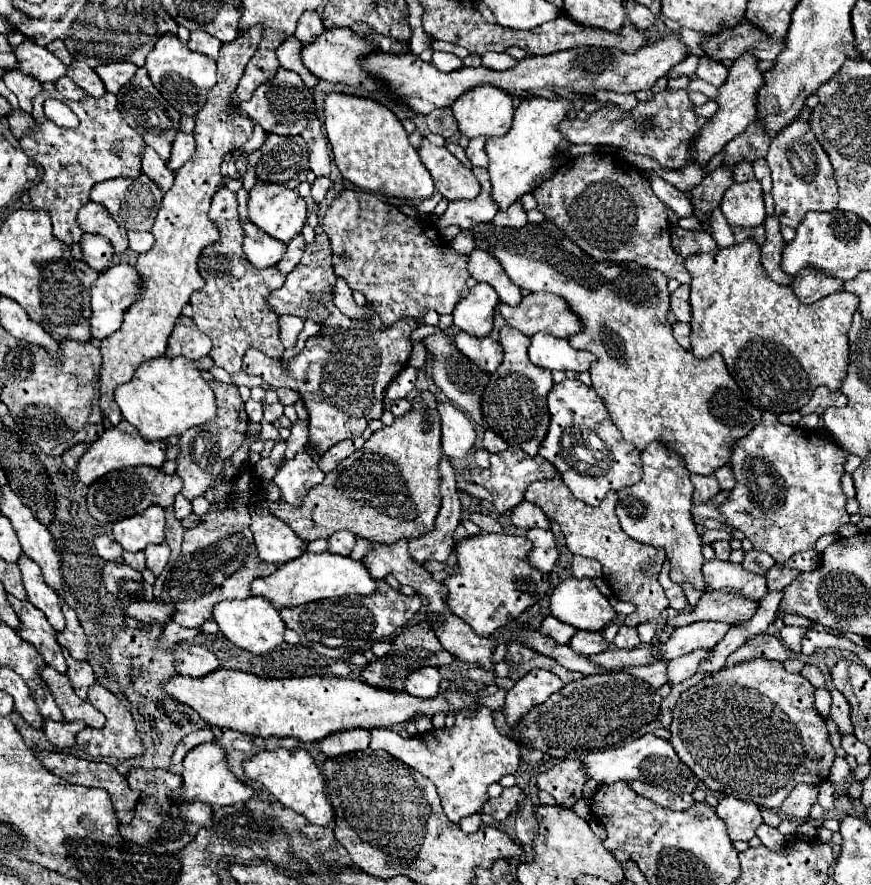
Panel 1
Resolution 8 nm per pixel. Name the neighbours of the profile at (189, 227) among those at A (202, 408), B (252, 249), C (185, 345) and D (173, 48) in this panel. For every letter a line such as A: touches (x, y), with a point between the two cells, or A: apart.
A: touches (129, 380)
B: apart
C: touches (171, 333)
D: touches (211, 88)

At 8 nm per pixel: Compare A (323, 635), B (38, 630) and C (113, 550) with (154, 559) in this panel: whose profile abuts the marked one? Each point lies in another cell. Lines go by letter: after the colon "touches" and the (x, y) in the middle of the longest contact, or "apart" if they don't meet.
A: apart
B: apart
C: apart

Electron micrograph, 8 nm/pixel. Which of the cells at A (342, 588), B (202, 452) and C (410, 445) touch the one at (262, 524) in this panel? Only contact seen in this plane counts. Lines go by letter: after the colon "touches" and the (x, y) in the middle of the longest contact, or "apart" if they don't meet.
A: touches (293, 559)
B: apart
C: touches (286, 523)

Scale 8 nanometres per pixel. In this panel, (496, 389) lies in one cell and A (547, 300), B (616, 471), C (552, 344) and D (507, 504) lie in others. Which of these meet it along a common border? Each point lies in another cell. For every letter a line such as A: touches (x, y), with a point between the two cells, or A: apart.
A: touches (519, 330)
B: touches (549, 418)
C: touches (532, 362)
D: touches (523, 451)

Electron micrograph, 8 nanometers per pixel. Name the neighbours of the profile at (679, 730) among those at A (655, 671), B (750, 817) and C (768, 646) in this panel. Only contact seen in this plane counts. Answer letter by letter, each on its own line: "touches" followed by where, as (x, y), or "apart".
A: apart
B: touches (742, 800)
C: touches (754, 659)

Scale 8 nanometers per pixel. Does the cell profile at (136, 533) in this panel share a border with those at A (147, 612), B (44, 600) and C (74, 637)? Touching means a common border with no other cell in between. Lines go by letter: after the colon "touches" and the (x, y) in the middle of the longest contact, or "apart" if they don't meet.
A: apart
B: apart
C: apart

